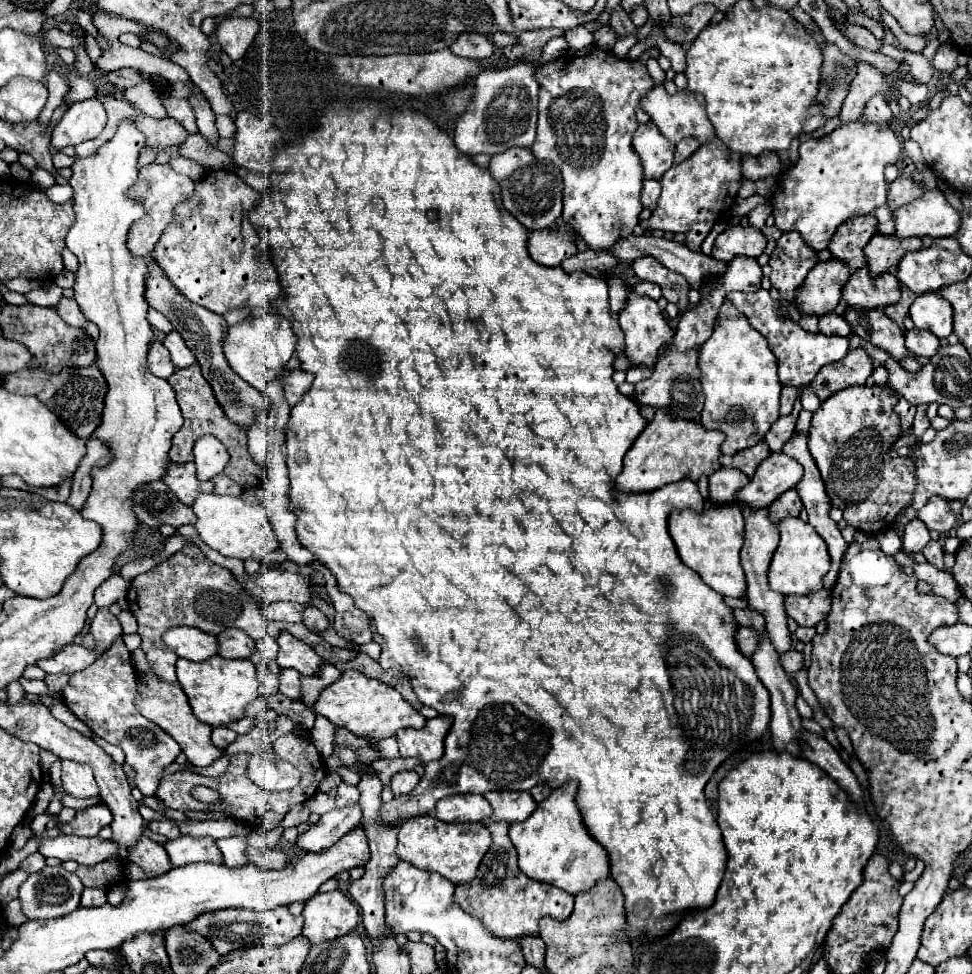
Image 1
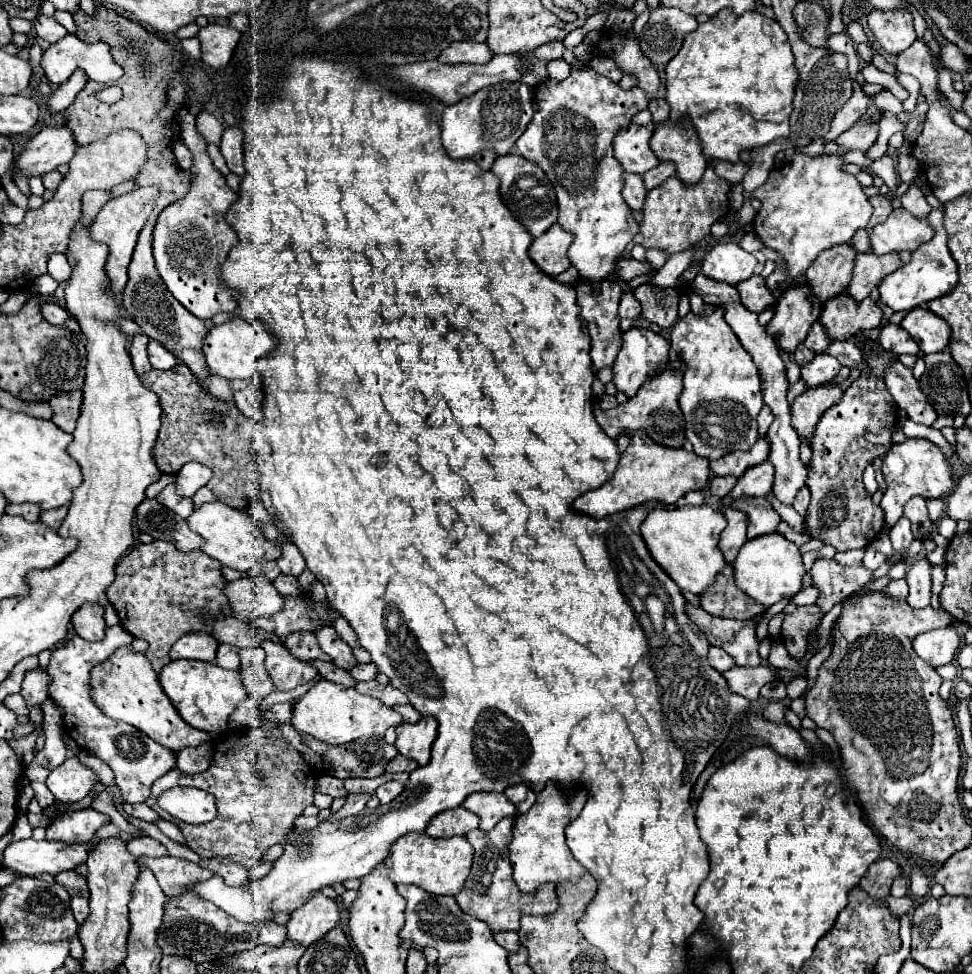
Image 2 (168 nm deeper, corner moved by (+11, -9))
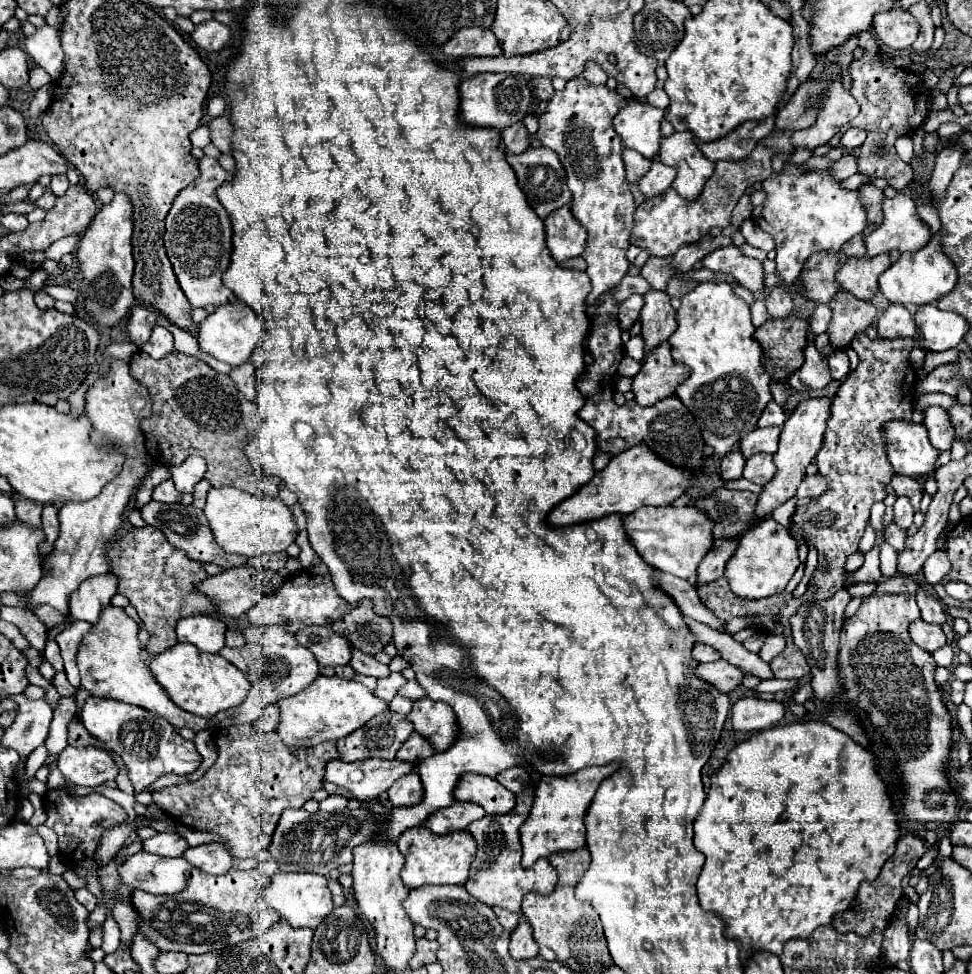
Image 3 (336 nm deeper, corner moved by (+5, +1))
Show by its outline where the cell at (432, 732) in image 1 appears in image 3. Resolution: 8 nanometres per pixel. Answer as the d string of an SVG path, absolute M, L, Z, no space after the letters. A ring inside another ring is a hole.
M419 699L413 703L407 719L413 723L415 731L425 737L435 753L445 751L449 743L453 743L453 735L457 735L457 721L453 709L443 701Z

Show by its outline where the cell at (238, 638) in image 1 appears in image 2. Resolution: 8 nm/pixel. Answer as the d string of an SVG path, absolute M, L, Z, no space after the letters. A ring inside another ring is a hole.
M219 645L219 651L217 651L217 665L225 667L225 669L239 669L239 655L237 655L237 647L233 645Z

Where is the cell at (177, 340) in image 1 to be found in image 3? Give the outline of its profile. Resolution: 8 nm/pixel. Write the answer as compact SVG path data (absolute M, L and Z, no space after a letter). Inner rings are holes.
M155 325L149 343L145 343L141 349L145 353L149 353L153 359L163 359L163 357L167 357L169 353L175 351L175 347L173 347L173 335L165 327Z

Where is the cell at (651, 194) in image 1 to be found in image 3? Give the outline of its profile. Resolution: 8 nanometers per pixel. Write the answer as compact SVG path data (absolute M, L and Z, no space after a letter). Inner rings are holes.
M623 149L623 163L625 163L625 171L627 171L627 181L631 185L637 185L651 167L651 161L633 149Z

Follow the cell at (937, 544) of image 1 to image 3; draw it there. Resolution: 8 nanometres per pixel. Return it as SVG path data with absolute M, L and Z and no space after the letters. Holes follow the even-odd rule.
M919 585L919 589L917 589L917 605L921 609L921 619L923 621L937 623L937 625L945 623L947 617L945 617L941 601L935 595L931 595L923 585Z

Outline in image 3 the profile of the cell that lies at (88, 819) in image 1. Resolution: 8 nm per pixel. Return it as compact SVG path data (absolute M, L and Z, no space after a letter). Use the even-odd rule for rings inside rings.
M53 789L53 791L47 791L45 795L45 809L47 809L45 825L57 833L61 855L73 863L93 857L97 843L101 839L101 833L127 819L127 813L121 805L117 805L115 801L99 793L79 797L79 795L69 795L63 789Z

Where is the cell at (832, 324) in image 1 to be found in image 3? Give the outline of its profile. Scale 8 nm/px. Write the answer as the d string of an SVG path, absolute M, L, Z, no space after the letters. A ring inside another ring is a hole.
M817 305L817 309L813 311L813 317L811 317L811 321L809 321L811 333L813 333L813 335L821 335L821 333L825 333L829 321L831 321L829 307L827 307L827 305Z

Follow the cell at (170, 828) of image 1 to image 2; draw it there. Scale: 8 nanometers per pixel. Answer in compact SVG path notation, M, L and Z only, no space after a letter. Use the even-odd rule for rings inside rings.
M133 837L127 843L127 851L135 853L135 859L139 859L139 857L163 857L163 855L167 855L167 849L159 841L151 839L151 837Z

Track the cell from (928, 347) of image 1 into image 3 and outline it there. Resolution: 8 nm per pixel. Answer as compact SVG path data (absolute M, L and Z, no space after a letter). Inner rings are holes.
M889 305L877 321L877 335L885 339L913 337L917 333L913 315L903 305Z

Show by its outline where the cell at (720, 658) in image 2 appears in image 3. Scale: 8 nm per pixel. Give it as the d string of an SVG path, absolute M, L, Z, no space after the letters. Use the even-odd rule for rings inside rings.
M697 643L697 647L693 649L693 657L695 657L699 663L709 663L709 661L717 661L717 659L721 659L721 653L715 651L715 647Z

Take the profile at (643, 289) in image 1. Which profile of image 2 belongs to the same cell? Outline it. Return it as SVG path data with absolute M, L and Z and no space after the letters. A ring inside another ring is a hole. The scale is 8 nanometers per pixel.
M623 293L621 303L619 303L619 317L621 319L635 319L641 313L639 301L633 297L633 293Z

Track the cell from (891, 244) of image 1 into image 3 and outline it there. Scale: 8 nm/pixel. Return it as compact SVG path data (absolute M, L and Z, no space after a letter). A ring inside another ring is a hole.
M887 253L877 257L849 257L847 263L839 269L837 281L843 291L853 293L855 297L869 301L877 291L877 277L891 265Z

